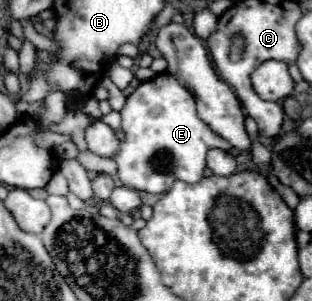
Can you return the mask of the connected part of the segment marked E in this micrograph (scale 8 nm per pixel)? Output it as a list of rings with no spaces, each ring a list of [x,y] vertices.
[[[168,72],[154,76],[152,80],[142,82],[126,100],[126,106],[120,110],[122,114],[122,130],[124,138],[120,142],[120,154],[114,158],[118,164],[118,176],[124,186],[144,192],[162,194],[168,192],[174,180],[182,182],[198,182],[206,170],[206,154],[214,148],[230,150],[228,142],[224,142],[218,134],[214,134],[196,114],[194,98],[188,94],[184,86],[176,82]]]

